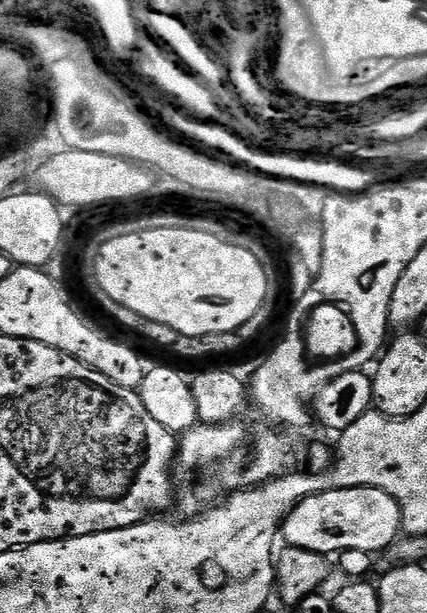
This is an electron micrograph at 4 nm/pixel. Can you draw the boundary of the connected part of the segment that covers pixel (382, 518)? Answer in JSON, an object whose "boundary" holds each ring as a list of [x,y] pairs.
{"boundary":[[[337,486],[329,492],[307,496],[288,514],[282,536],[293,548],[331,554],[330,552],[373,552],[379,554],[395,544],[402,532],[398,502],[390,494],[365,486]]]}

